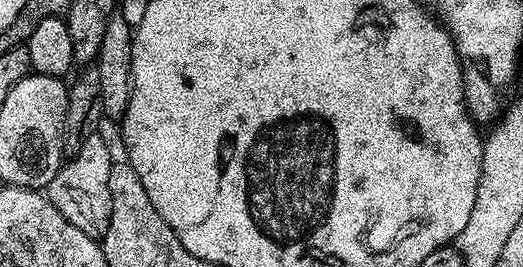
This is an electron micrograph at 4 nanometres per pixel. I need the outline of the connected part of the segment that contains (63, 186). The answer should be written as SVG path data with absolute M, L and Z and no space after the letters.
M95 135L79 147L77 153L72 154L62 164L60 171L51 179L47 196L49 201L79 231L83 231L89 237L98 239L105 236L107 223L111 219L111 167L115 160L115 154L109 150L107 142L101 138L101 135Z

